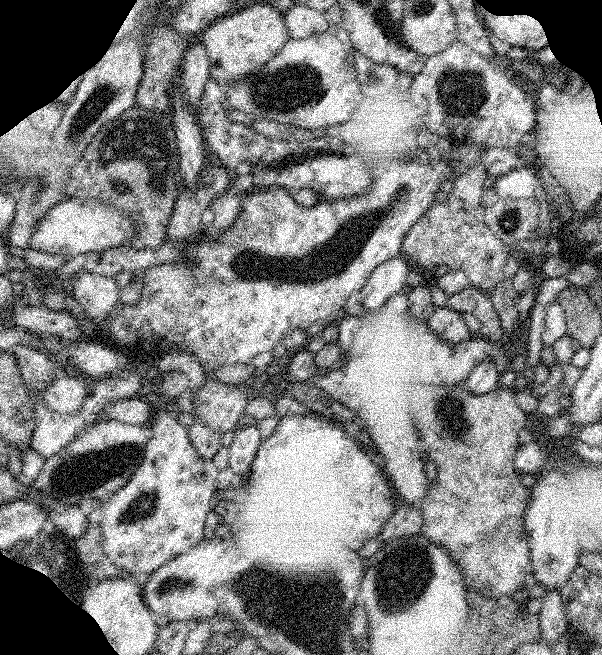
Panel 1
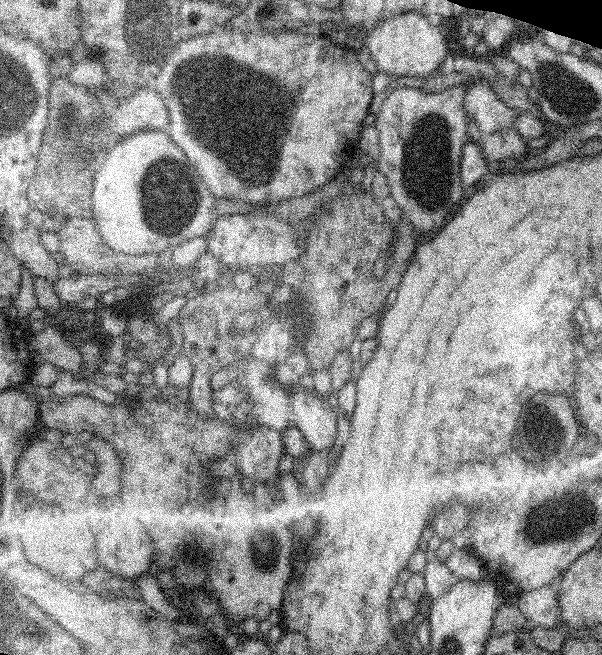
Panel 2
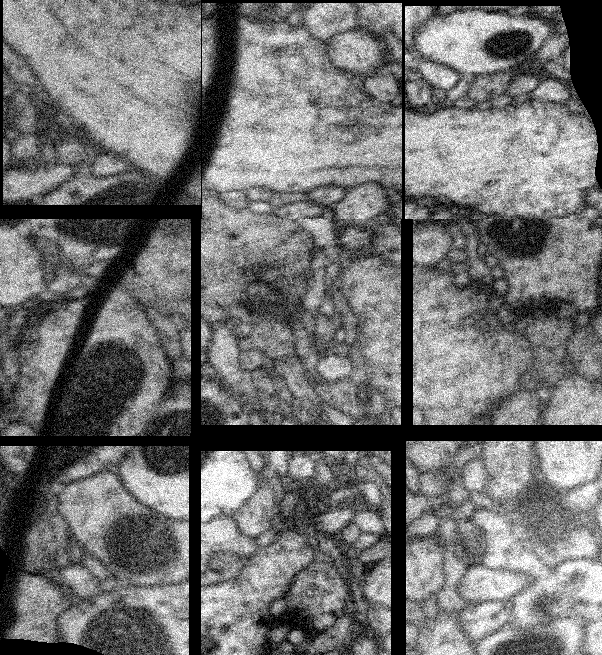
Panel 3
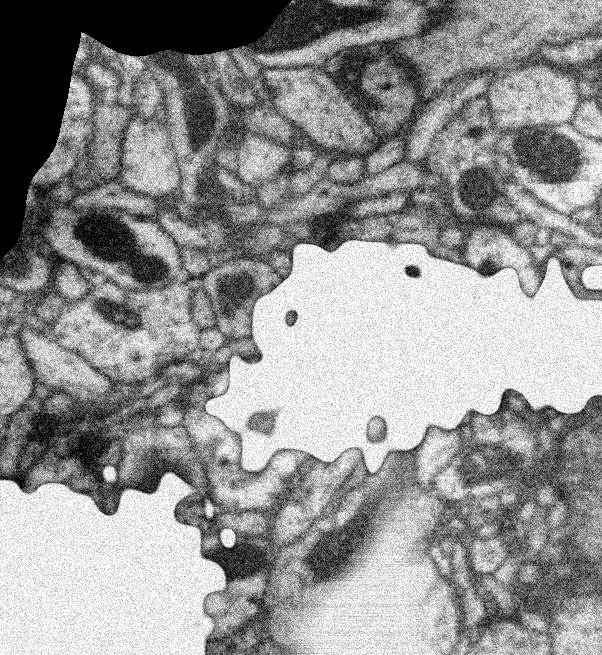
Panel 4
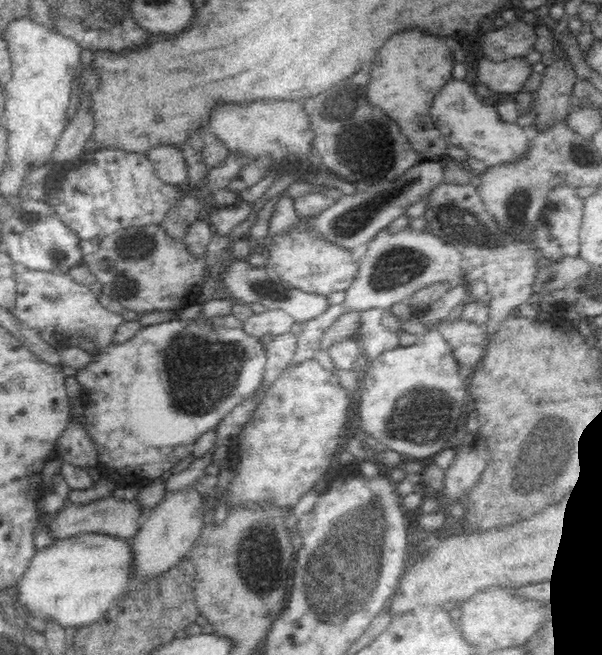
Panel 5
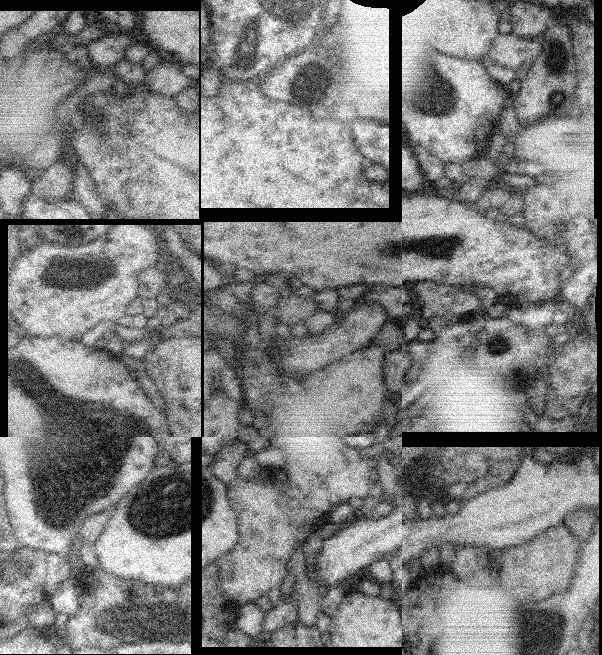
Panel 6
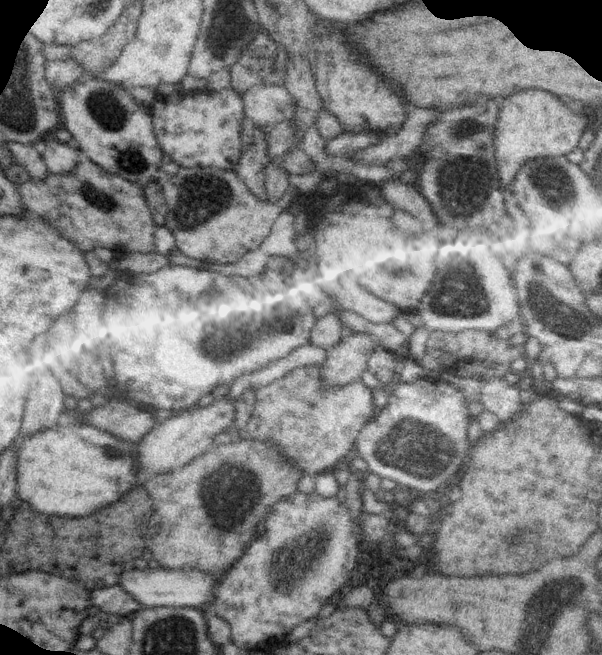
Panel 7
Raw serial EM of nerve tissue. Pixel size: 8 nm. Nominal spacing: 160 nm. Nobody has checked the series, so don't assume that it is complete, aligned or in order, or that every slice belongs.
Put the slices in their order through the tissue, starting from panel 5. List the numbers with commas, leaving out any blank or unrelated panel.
5, 7, 4, 1, 6, 2, 3

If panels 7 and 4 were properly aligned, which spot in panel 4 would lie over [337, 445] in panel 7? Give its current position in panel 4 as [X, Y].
[423, 490]

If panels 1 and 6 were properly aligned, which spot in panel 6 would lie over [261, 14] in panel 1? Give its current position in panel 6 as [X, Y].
[470, 29]

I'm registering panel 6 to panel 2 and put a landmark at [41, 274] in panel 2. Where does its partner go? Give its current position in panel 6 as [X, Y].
[292, 600]

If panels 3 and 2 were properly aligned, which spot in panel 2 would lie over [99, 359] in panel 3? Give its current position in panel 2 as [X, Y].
[269, 159]

